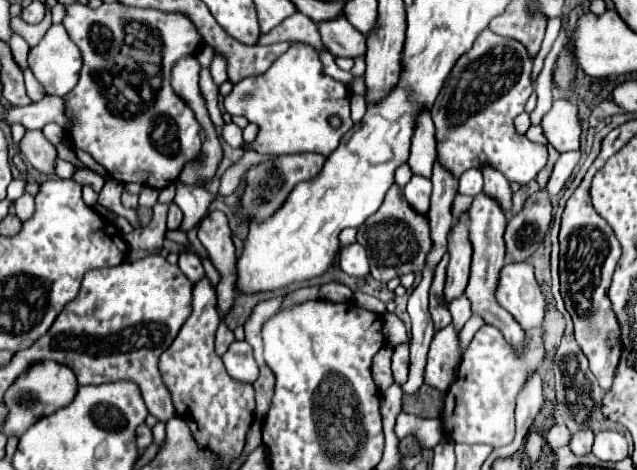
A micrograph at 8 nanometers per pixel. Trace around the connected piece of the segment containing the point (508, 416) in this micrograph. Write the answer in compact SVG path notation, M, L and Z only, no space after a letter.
M483 325L463 353L457 379L445 395L441 419L447 437L457 443L485 443L491 447L503 447L511 443L511 439L515 437L515 395L523 385L523 379L527 379L527 375L531 373L527 365L537 363L539 369L541 359L543 347L539 337L537 351L525 353L521 359L517 359L511 351L511 345L503 337L499 337L499 331L489 325Z

